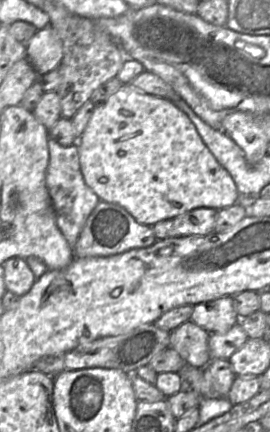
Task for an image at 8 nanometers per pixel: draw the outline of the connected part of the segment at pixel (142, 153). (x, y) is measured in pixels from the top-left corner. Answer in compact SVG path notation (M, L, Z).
M121 85L120 89L104 103L96 104L94 112L76 144L79 151L80 170L87 186L101 201L120 205L140 224L153 226L160 221L173 219L197 208L211 208L219 211L239 201L239 192L233 178L209 151L188 116L172 101L147 94L131 85Z

